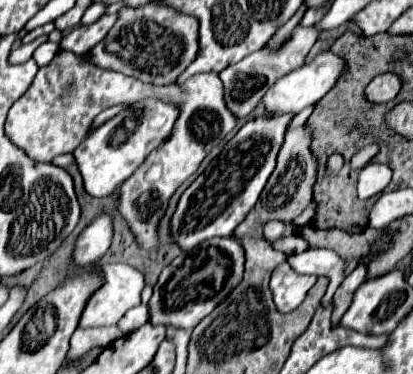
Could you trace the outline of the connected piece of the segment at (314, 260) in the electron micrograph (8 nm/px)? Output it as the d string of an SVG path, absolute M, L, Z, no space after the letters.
M311 248L307 252L301 254L293 254L287 258L287 262L301 274L315 274L315 276L325 276L329 278L329 290L323 298L323 302L329 302L335 294L335 290L341 286L341 282L345 280L345 268L347 262L343 258L339 258L333 250L319 250L319 248Z

